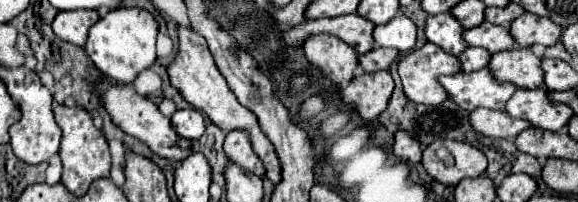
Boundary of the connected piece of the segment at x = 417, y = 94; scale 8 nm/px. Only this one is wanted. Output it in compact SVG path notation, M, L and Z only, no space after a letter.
M426 43L422 49L410 51L398 63L398 75L404 85L404 93L414 103L440 105L448 99L448 93L440 87L440 75L454 75L460 71L456 57L440 51L434 43Z

